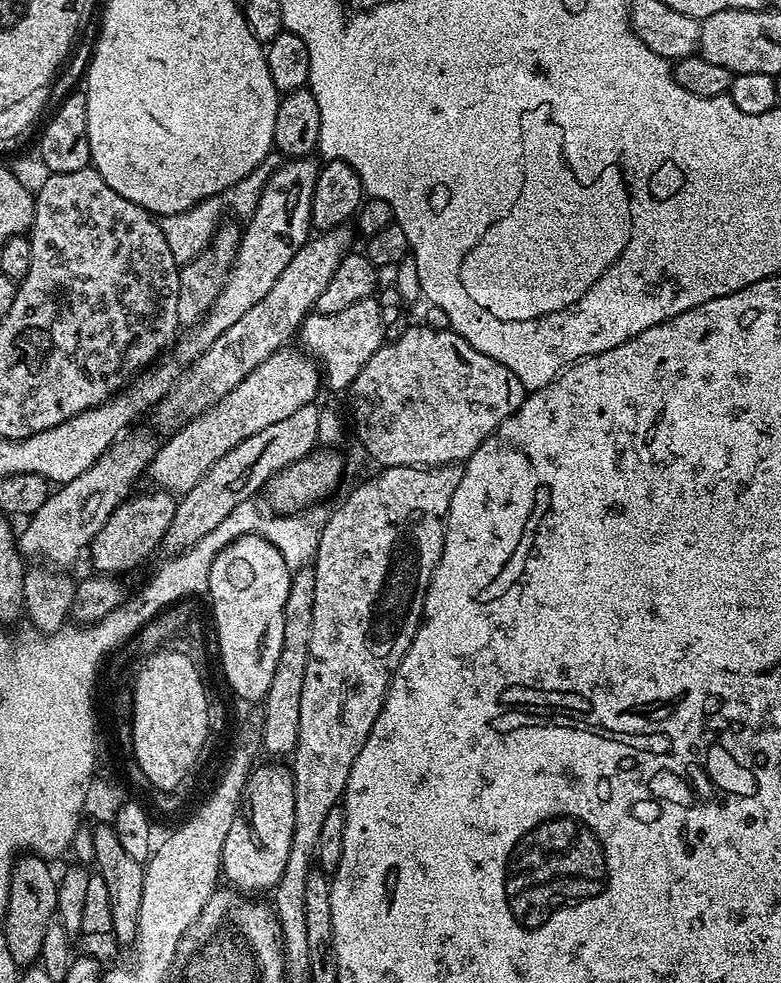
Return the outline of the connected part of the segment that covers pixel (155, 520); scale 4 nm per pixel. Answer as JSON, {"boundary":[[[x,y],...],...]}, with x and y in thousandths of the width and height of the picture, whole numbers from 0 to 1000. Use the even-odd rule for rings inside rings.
{"boundary":[[[193,498],[181,505],[165,504],[141,523],[136,535],[125,539],[125,543],[118,549],[115,567],[124,583],[128,584],[159,584],[178,574],[184,574],[210,552],[213,539],[218,539],[218,531],[223,531],[223,519],[228,512],[227,506],[219,501],[209,498]]]}

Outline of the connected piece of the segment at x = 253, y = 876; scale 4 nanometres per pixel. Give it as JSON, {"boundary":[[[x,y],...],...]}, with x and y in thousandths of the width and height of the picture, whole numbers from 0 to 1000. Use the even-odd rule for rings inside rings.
{"boundary":[[[364,775],[334,776],[324,780],[323,786],[310,808],[310,816],[300,837],[294,840],[294,848],[289,848],[289,857],[284,861],[282,882],[284,891],[298,904],[312,909],[333,909],[352,904],[356,893],[361,893],[361,885],[366,885],[366,873],[371,869],[371,857],[376,848],[376,796],[374,782]]]}

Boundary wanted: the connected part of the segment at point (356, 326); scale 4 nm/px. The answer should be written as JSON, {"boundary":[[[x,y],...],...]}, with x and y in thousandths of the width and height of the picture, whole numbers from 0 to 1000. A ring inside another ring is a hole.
{"boundary":[[[481,303],[460,305],[453,307],[453,311],[443,311],[443,315],[426,321],[401,316],[384,331],[382,346],[389,349],[388,357],[408,371],[414,390],[419,394],[421,391],[430,399],[439,395],[440,398],[449,396],[464,372],[469,372],[469,368],[474,368],[478,360],[494,349],[487,306]]]}

